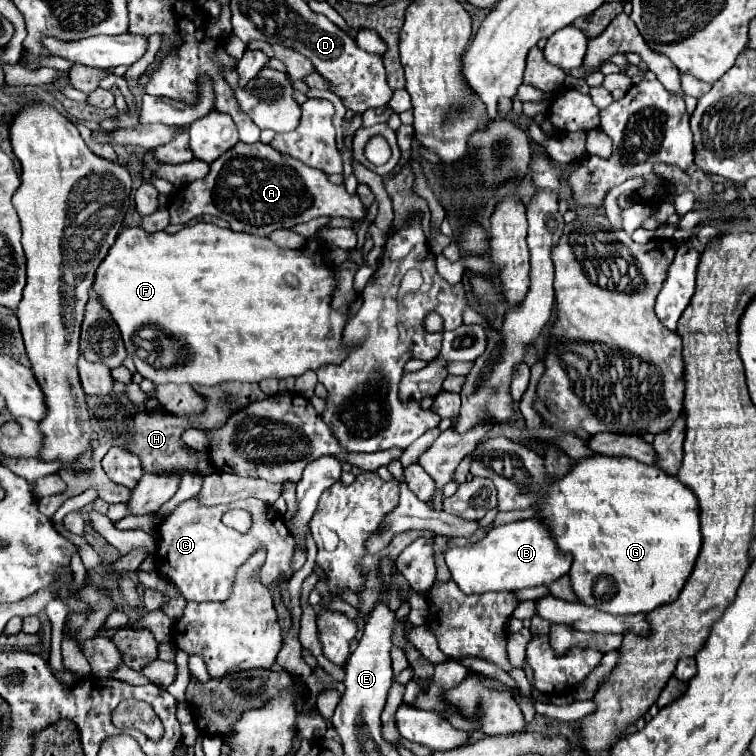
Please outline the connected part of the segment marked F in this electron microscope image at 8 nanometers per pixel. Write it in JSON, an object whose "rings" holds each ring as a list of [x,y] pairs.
{"rings":[[[196,222],[194,226],[184,226],[182,230],[168,234],[168,232],[146,232],[140,226],[130,226],[124,232],[118,234],[116,242],[112,244],[112,250],[108,250],[106,258],[96,270],[96,278],[92,284],[94,298],[100,300],[106,310],[110,310],[112,320],[122,332],[124,346],[128,350],[128,356],[134,360],[136,370],[152,380],[154,384],[202,384],[202,386],[216,386],[226,380],[240,380],[240,382],[260,382],[264,378],[288,378],[288,376],[300,376],[306,370],[316,370],[322,364],[340,362],[344,358],[344,350],[340,350],[342,342],[342,330],[346,324],[346,310],[348,306],[334,310],[330,306],[332,292],[336,288],[334,272],[328,268],[314,266],[312,258],[302,254],[300,250],[288,250],[272,244],[268,238],[234,232],[230,228],[220,228],[216,224],[208,222]]]}

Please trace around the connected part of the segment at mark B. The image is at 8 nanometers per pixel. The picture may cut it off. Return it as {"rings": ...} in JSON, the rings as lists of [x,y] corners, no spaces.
{"rings":[[[536,518],[522,520],[522,522],[510,522],[506,526],[496,526],[484,534],[478,542],[468,542],[466,546],[448,548],[444,552],[446,564],[450,568],[452,580],[458,584],[458,588],[464,594],[482,594],[490,590],[518,590],[518,588],[534,588],[544,586],[560,576],[568,574],[572,558],[564,556],[552,538],[548,536],[548,530],[544,530],[544,524]]]}

